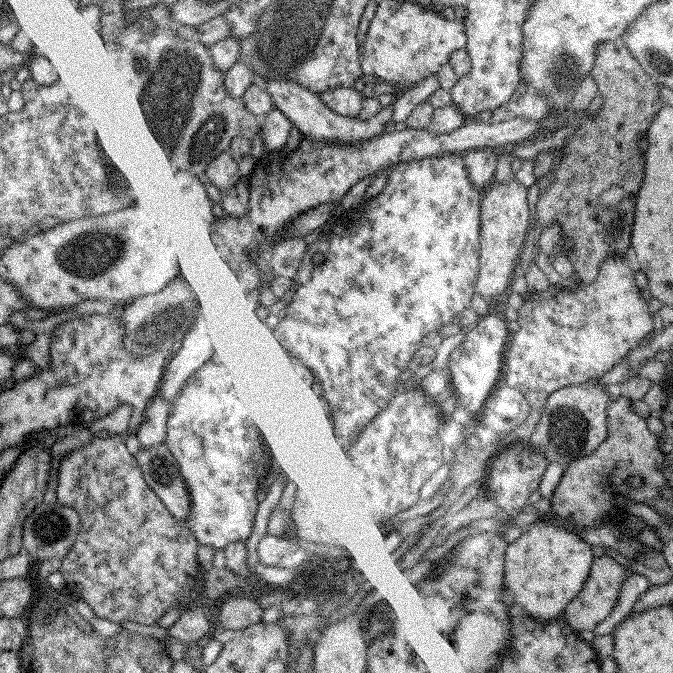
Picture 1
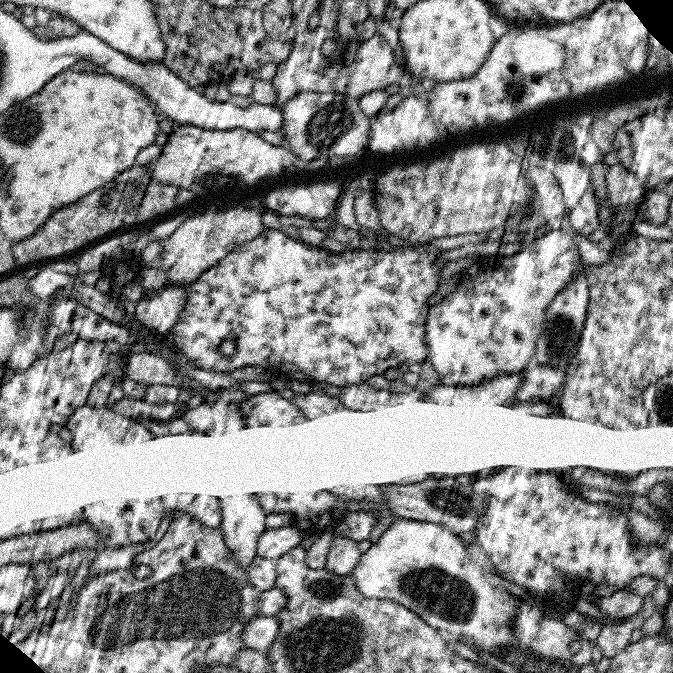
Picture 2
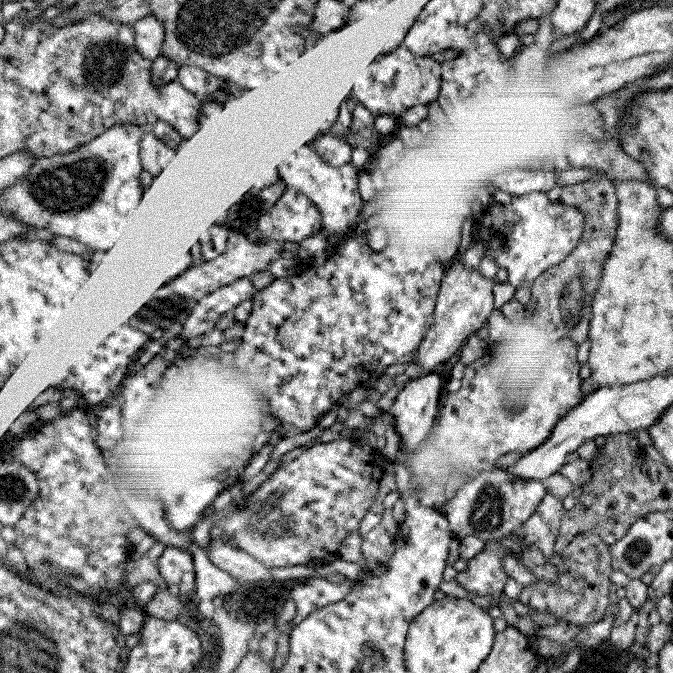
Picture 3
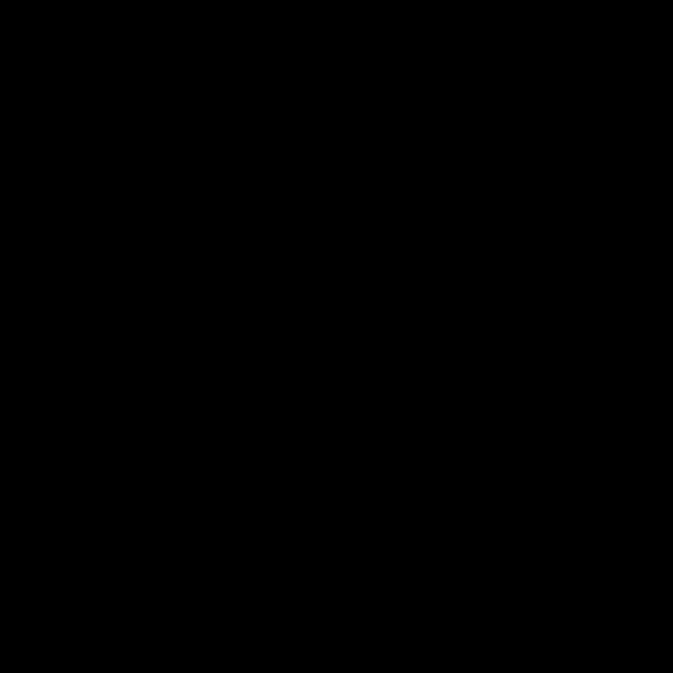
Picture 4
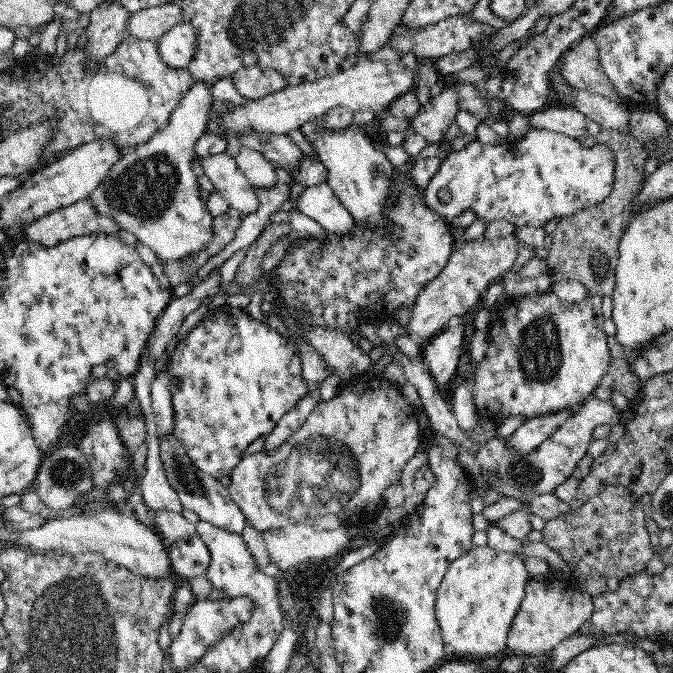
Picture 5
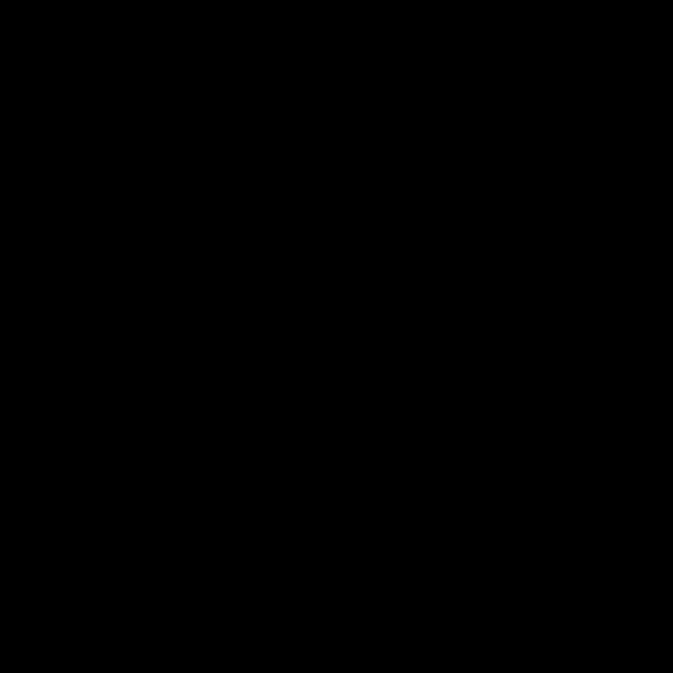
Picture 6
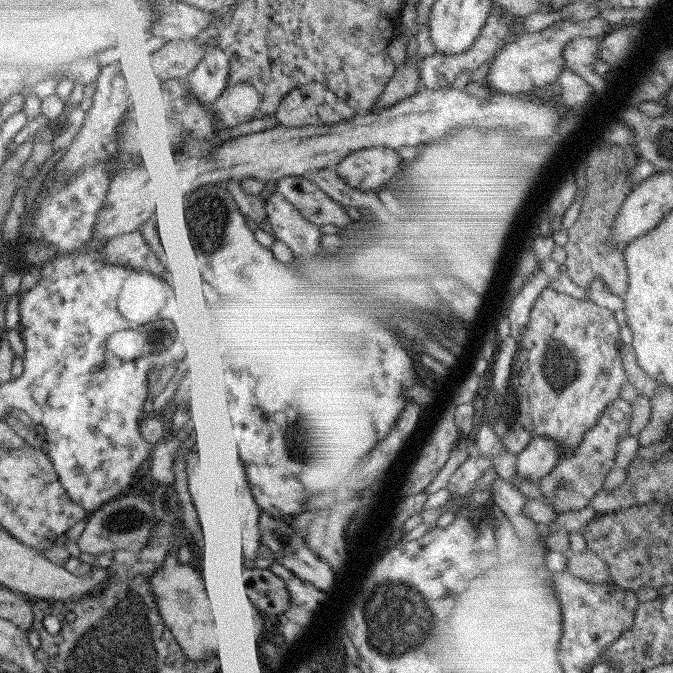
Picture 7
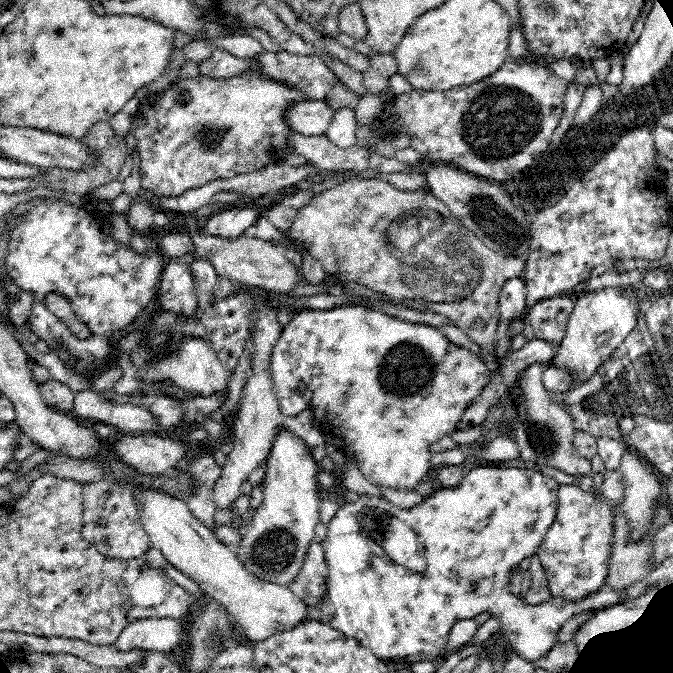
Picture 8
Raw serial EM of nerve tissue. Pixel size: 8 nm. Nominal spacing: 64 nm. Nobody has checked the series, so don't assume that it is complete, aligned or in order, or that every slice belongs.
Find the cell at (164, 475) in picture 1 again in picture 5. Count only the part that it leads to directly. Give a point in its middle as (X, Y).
(208, 498)

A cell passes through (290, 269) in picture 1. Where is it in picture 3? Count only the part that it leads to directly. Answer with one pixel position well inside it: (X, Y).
(202, 317)

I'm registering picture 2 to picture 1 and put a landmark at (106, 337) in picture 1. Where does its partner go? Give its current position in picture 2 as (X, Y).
(503, 535)

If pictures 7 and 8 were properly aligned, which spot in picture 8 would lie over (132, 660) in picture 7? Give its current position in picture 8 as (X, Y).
(660, 369)

